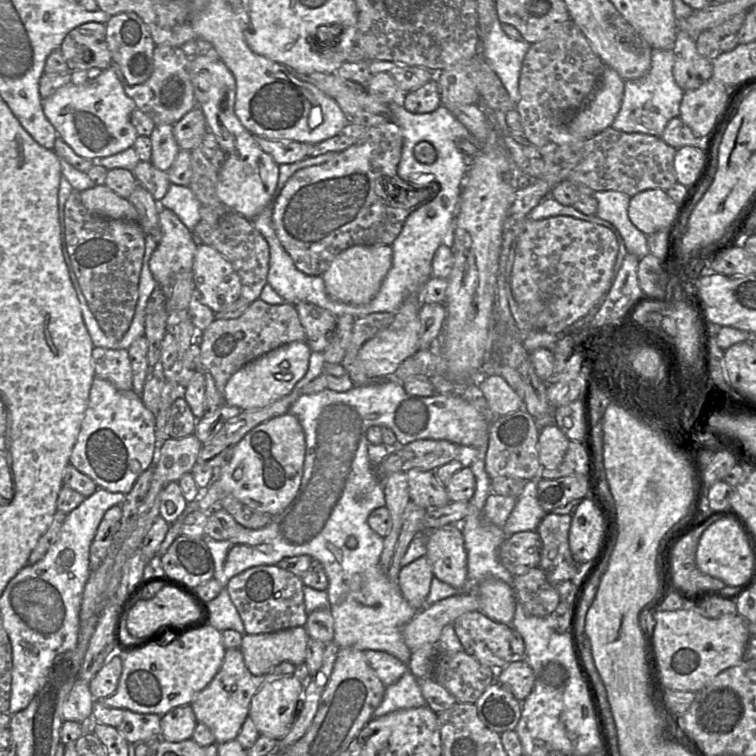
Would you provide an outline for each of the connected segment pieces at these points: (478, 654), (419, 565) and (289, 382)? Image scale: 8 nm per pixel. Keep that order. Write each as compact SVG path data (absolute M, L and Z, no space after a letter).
M472 611L458 617L453 627L464 651L481 664L500 670L512 661L511 625Z
M426 556L414 560L399 571L399 589L409 605L417 611L425 607L433 577L432 566Z
M292 342L280 346L246 364L231 376L224 391L224 404L243 410L264 408L291 393L305 376L312 350L307 342Z

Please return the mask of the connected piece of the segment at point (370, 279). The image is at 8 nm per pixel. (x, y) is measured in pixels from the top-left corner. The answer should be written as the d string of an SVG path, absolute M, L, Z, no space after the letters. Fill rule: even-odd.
M356 245L341 252L321 275L327 295L335 301L366 305L378 293L392 266L391 245Z

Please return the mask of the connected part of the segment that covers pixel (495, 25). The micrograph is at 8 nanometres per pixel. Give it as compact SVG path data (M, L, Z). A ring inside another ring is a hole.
M497 14L492 18L489 29L482 33L480 53L501 80L511 100L518 103L520 73L524 57L531 44L525 40L516 40L501 28Z

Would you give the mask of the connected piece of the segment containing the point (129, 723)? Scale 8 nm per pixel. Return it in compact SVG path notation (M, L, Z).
M124 711L121 724L117 727L128 743L139 743L161 738L161 717L155 714L141 714Z

